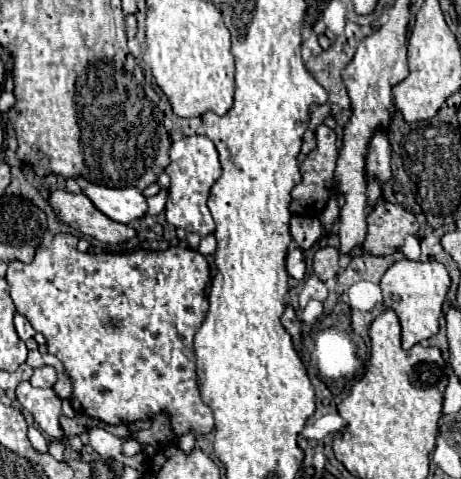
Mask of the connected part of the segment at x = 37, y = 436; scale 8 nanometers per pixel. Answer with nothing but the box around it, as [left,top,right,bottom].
[29,426,47,454]

